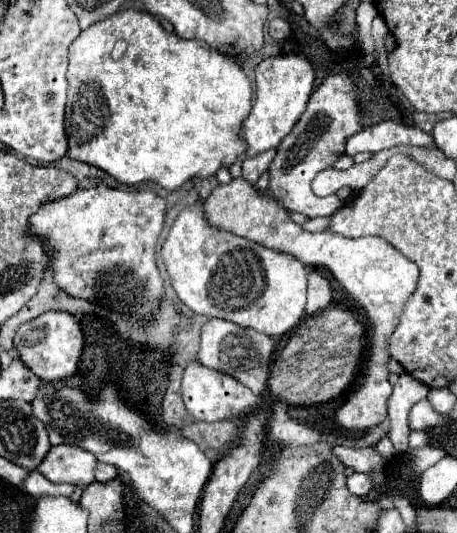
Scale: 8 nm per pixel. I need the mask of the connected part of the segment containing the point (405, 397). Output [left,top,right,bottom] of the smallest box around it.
[388,373,428,453]

